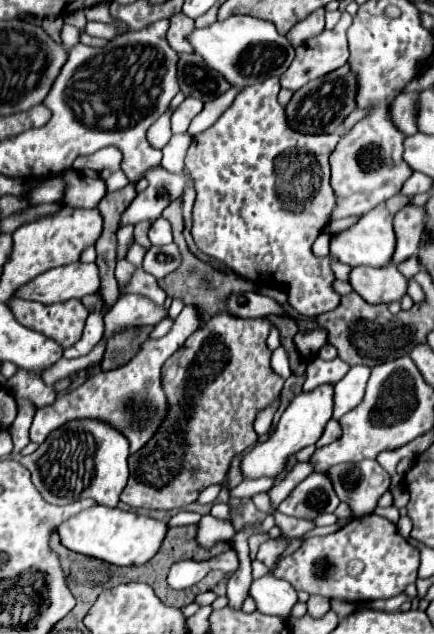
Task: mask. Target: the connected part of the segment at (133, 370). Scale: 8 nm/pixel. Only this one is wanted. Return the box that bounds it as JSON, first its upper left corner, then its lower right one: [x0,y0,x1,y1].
[31,305,199,453]

